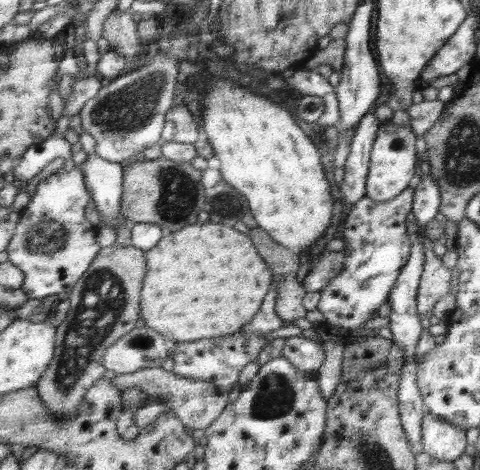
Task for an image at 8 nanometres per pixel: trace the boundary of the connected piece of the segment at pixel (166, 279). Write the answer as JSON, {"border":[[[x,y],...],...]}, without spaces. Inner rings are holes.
{"border":[[[196,222],[163,235],[147,254],[150,266],[143,288],[143,319],[147,327],[174,343],[215,339],[214,336],[226,336],[240,330],[260,310],[272,284],[272,270],[258,256],[252,240],[222,222]]]}

